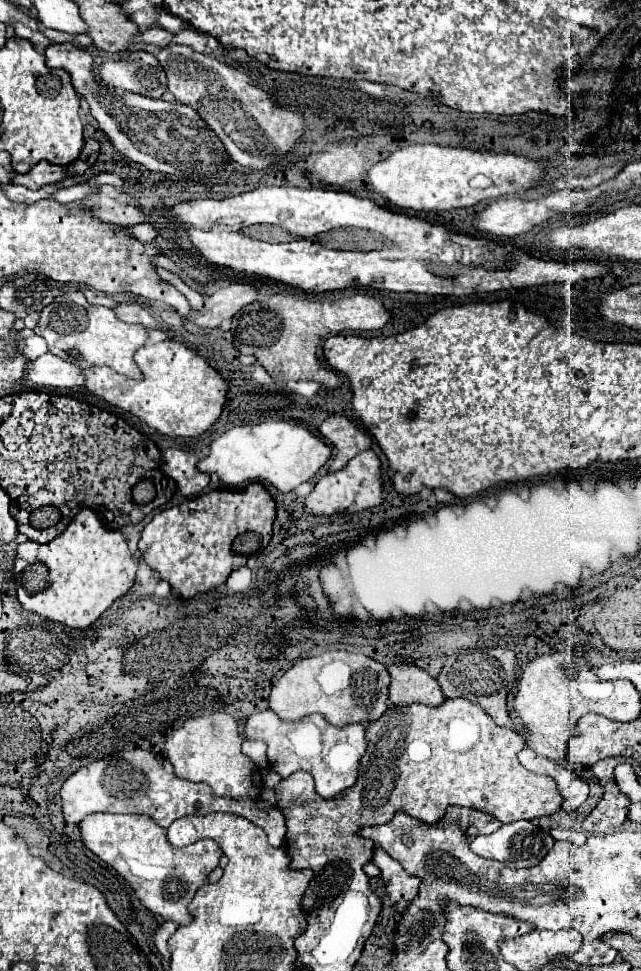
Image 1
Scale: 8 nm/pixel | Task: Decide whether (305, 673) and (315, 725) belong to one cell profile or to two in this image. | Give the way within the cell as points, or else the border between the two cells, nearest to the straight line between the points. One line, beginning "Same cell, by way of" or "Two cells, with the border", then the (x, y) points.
Two cells, with the border (268, 708), (286, 722), (301, 721), (307, 715), (320, 713), (329, 723), (337, 727), (344, 727), (351, 723), (364, 724)

